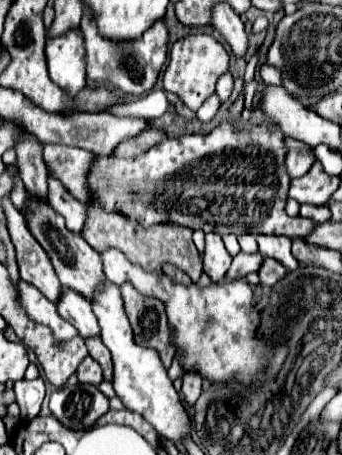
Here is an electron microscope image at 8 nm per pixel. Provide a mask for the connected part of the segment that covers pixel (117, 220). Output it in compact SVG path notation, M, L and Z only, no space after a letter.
M98 200L88 202L88 218L82 228L82 236L88 240L88 244L96 252L102 252L102 250L114 246L114 248L120 248L130 262L142 266L144 270L162 274L164 264L174 264L176 268L184 270L192 278L192 282L196 282L202 274L202 264L200 264L198 250L192 242L192 234L194 234L192 228L172 224L172 222L162 222L162 224L154 224L150 228L142 228L142 224L138 224L136 220L126 220L126 216L122 216L116 210L106 212L104 206L98 204Z

